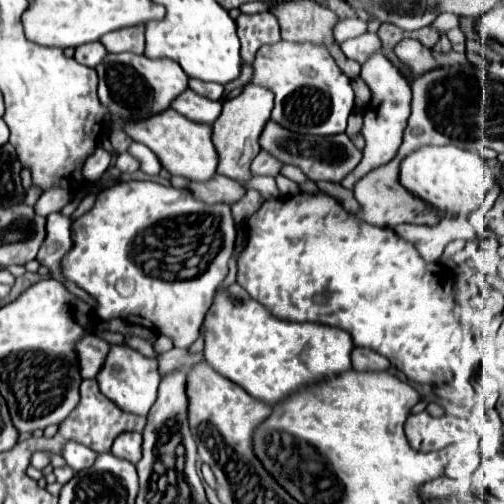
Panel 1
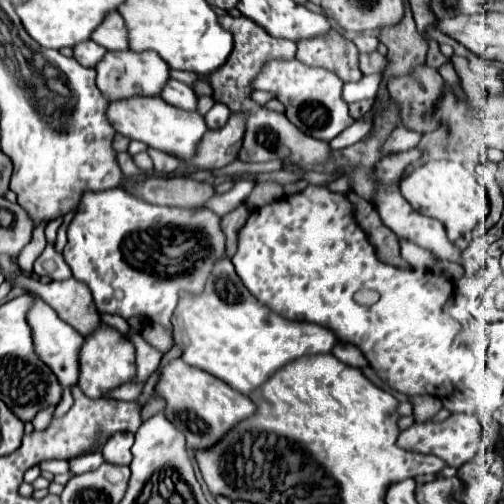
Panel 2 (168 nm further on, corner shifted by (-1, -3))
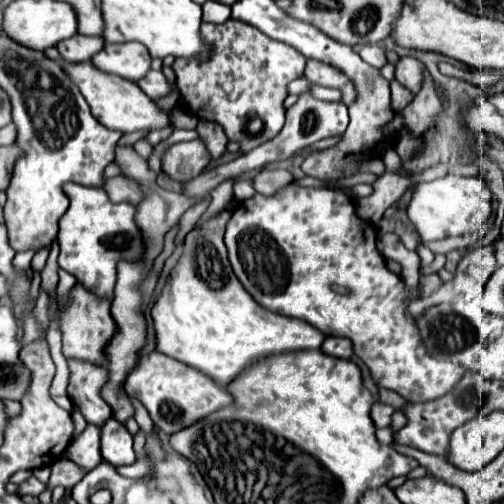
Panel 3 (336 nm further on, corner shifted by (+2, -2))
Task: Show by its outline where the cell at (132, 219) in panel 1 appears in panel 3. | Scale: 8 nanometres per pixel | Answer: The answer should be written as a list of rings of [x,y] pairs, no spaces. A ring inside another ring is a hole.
[[[65,184],[63,192],[69,198],[69,210],[59,220],[59,266],[73,274],[87,290],[113,298],[119,260],[141,258],[141,234],[133,220],[135,206],[109,202],[103,188],[87,188],[81,184]]]

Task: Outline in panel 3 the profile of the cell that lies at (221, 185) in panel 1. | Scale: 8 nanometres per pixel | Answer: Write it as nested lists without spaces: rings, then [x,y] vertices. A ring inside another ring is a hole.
[[[115,176],[109,178],[103,184],[103,190],[107,192],[111,202],[131,202],[133,206],[137,206],[137,202],[141,202],[141,188],[137,182],[125,178],[125,176]]]

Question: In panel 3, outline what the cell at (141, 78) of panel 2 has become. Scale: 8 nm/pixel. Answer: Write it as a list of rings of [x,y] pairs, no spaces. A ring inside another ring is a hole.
[[[139,42],[125,44],[105,44],[101,52],[97,52],[91,62],[109,74],[119,74],[131,82],[137,82],[151,68],[149,50]]]

